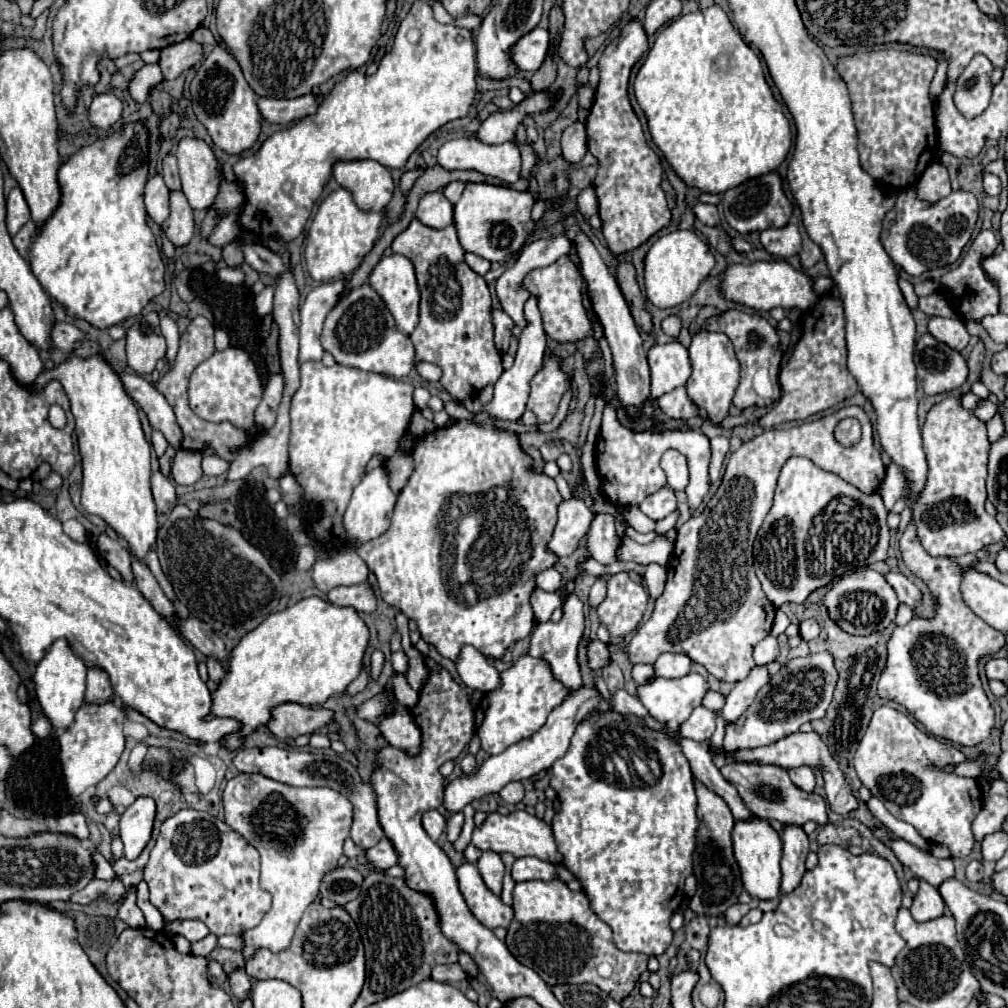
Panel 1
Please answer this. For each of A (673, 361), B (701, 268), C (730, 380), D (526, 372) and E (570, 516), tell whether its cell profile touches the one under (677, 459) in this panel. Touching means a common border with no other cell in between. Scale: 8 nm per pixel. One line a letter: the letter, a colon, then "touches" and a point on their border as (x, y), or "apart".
A: apart
B: apart
C: apart
D: apart
E: apart

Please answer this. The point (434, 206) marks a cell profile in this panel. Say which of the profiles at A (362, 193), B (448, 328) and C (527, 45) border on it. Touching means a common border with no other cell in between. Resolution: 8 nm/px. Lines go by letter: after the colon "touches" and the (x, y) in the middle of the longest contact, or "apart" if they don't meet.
A: apart
B: touches (432, 227)
C: apart

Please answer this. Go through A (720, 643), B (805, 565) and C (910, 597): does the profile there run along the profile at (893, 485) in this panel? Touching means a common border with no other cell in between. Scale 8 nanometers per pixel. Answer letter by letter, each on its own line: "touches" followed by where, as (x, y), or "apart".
A: touches (883, 479)
B: touches (882, 500)
C: apart

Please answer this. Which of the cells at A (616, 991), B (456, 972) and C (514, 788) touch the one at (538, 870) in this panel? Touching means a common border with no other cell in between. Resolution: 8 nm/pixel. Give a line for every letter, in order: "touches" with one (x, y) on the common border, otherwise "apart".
A: touches (537, 879)
B: apart
C: apart

